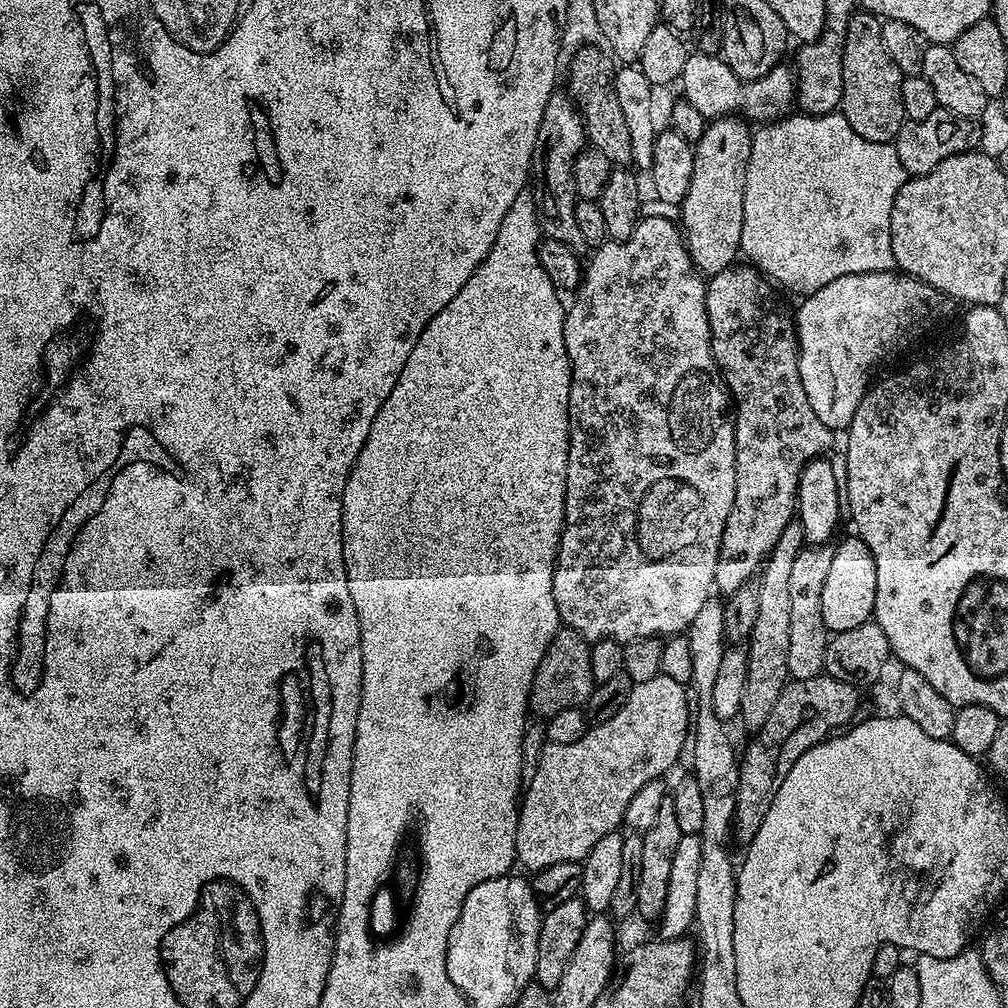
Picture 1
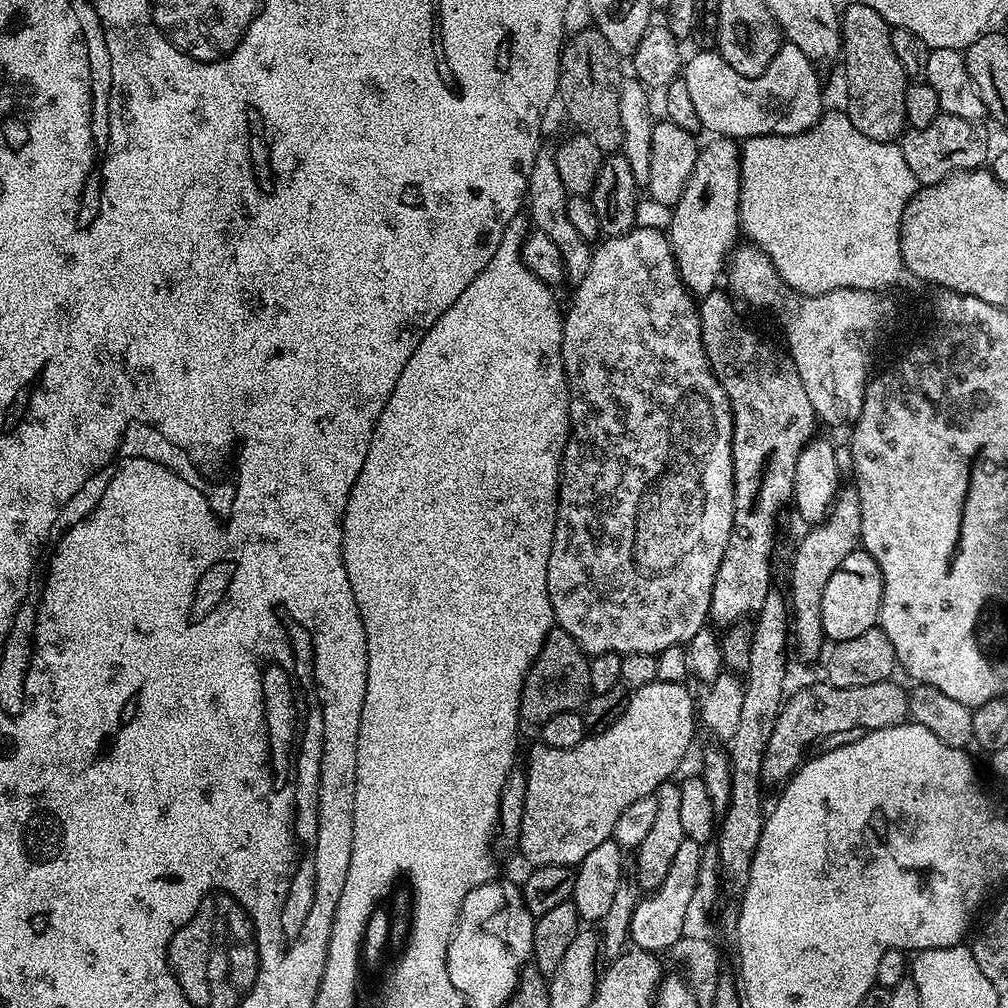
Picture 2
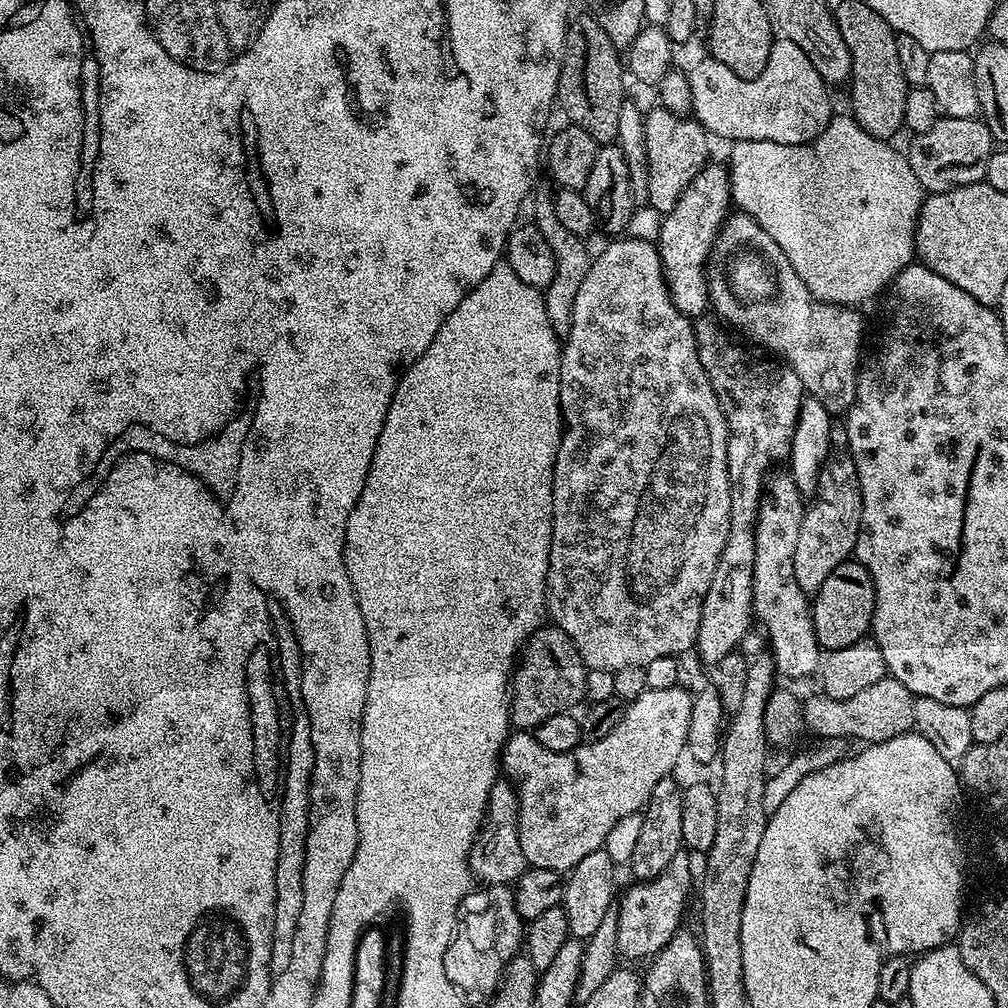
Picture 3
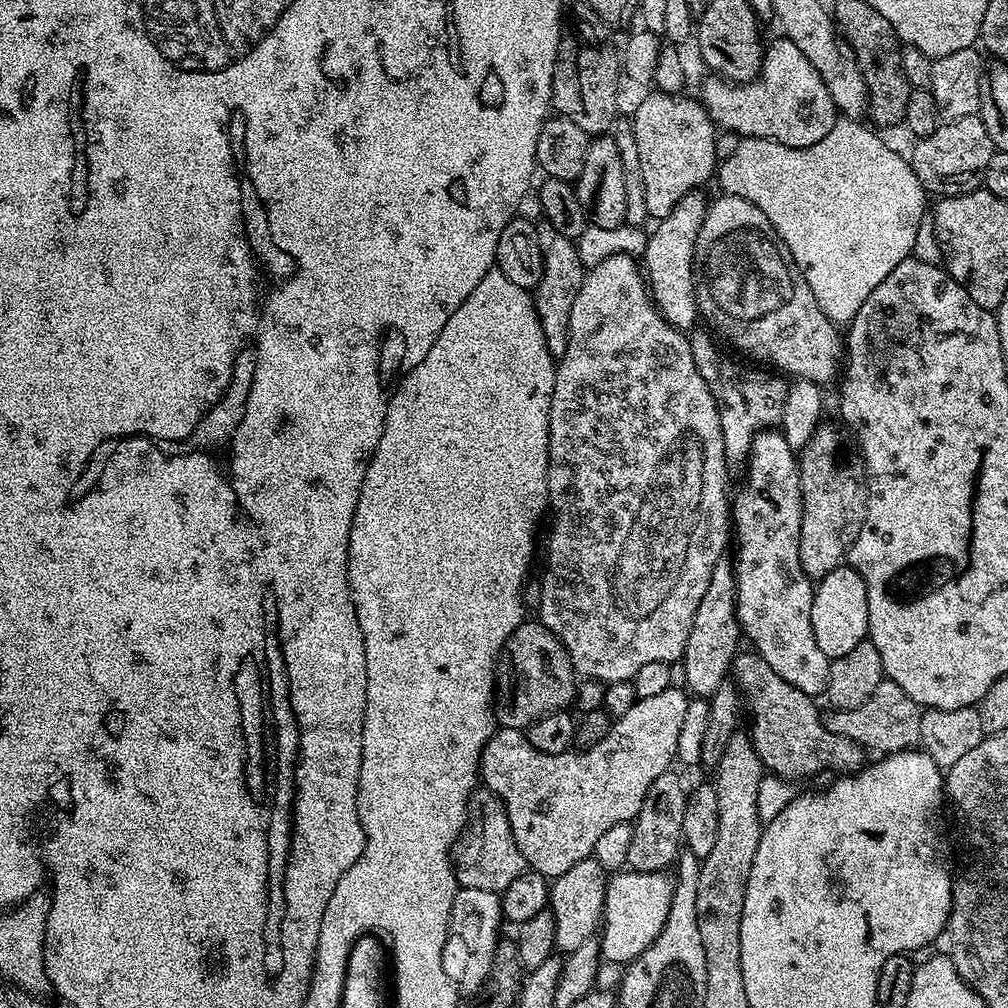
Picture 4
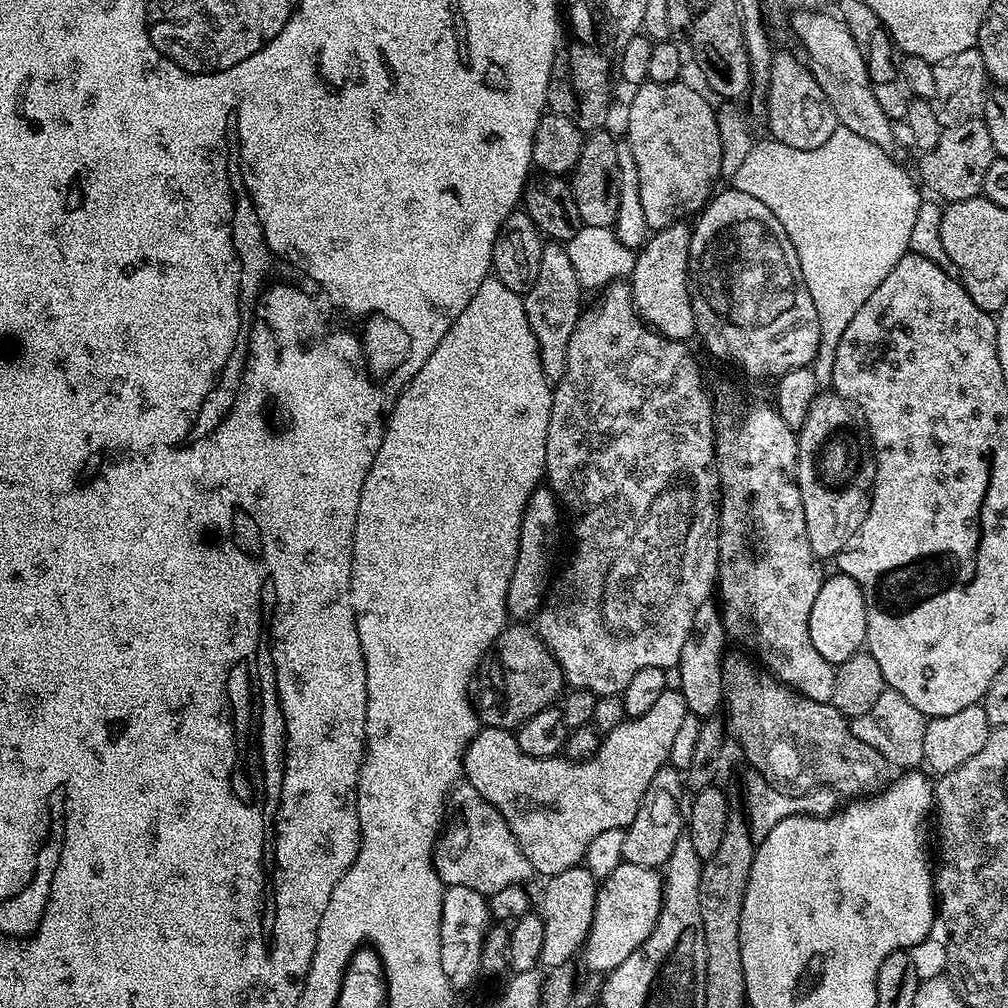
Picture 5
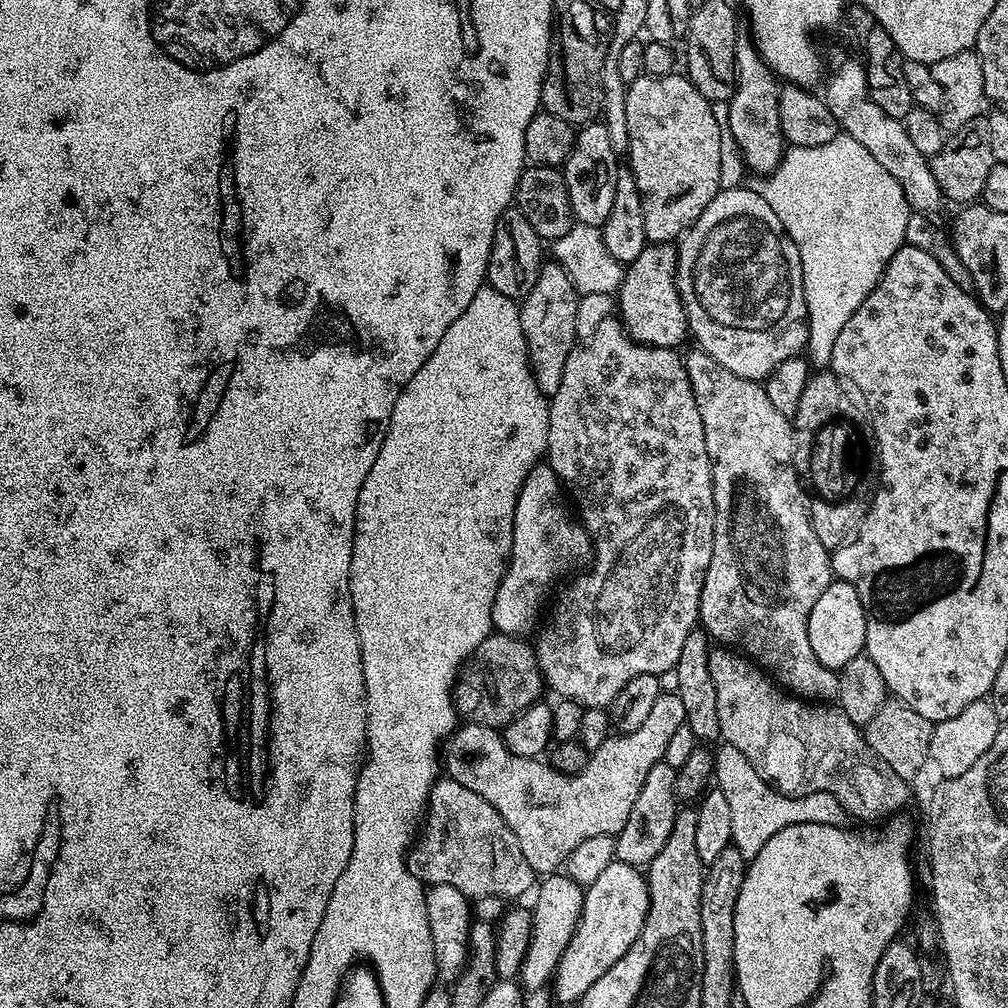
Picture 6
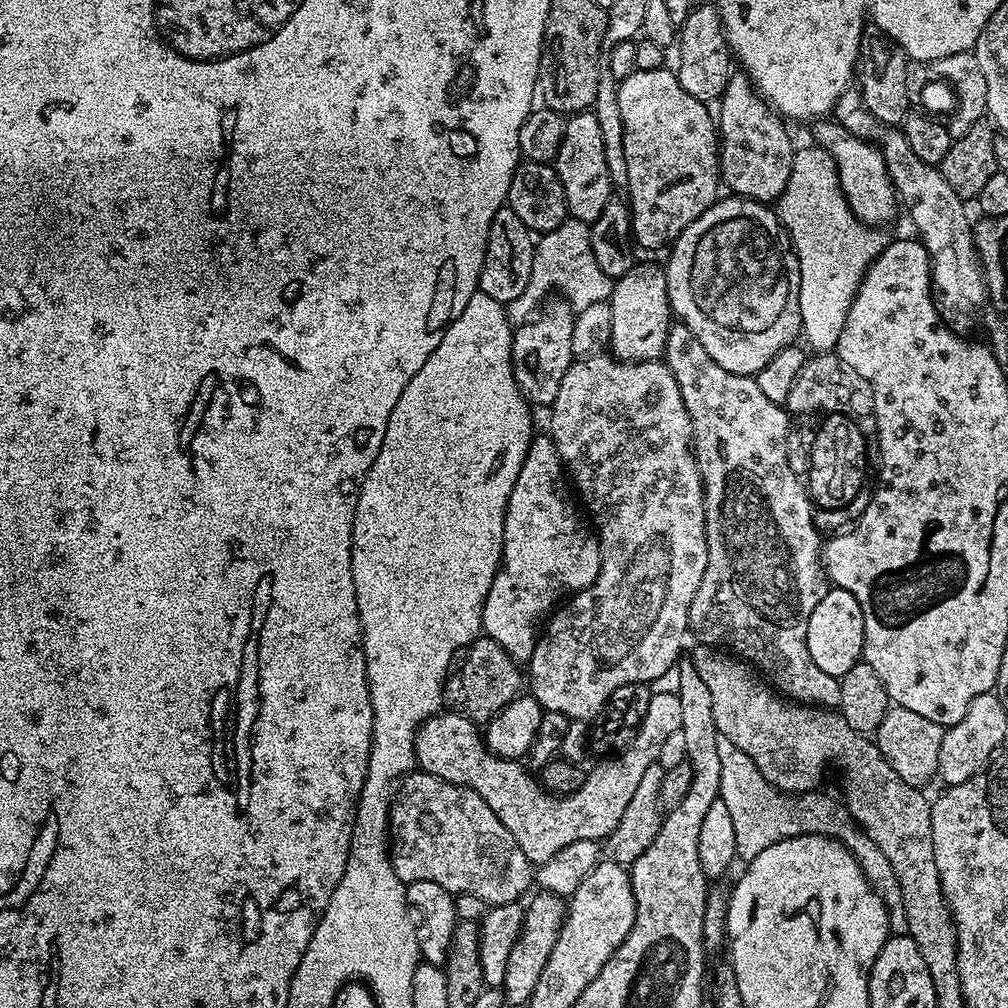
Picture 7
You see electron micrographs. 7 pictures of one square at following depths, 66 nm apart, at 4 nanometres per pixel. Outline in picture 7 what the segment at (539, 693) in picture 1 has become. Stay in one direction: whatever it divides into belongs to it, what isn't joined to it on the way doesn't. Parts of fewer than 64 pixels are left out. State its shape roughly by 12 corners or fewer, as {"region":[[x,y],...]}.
{"region":[[486,635],[457,650],[444,704],[487,725],[521,692],[521,665]]}

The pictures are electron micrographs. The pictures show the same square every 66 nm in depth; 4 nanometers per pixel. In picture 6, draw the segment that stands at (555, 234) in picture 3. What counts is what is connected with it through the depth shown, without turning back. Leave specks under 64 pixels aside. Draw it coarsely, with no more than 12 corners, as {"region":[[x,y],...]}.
{"region":[[544,262],[520,304],[528,365],[543,396],[578,343],[581,293]]}

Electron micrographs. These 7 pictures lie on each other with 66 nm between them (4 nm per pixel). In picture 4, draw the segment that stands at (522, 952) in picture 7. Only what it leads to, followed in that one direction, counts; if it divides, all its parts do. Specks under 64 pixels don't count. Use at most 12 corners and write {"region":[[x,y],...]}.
{"region":[[595,858],[550,884],[556,946],[599,933],[609,873]]}

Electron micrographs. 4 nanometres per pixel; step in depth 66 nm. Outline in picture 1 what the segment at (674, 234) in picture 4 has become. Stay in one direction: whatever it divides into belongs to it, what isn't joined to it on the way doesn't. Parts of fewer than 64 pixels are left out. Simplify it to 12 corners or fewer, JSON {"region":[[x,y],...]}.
{"region":[[729,114],[694,145],[680,205],[705,277],[731,268],[753,129]]}

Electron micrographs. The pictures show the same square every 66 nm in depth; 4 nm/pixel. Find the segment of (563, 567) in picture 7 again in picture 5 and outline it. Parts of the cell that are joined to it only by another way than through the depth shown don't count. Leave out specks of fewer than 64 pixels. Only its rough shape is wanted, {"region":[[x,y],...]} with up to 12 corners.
{"region":[[536,488],[506,590],[509,617],[539,612],[560,548],[562,508]]}

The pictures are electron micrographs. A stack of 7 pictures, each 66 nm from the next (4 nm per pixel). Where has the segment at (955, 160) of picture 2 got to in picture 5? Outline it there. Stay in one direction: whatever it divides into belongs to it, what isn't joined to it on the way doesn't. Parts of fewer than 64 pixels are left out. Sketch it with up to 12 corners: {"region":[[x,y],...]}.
{"region":[[977,118],[943,129],[920,158],[944,202],[983,193],[997,154]]}

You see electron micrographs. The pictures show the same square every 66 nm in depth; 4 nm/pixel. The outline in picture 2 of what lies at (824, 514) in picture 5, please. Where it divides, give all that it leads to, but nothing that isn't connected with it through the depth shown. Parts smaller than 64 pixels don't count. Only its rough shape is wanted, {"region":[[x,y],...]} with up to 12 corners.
{"region":[[855,487],[796,544],[788,572],[794,652],[819,661],[822,590],[860,544]]}

